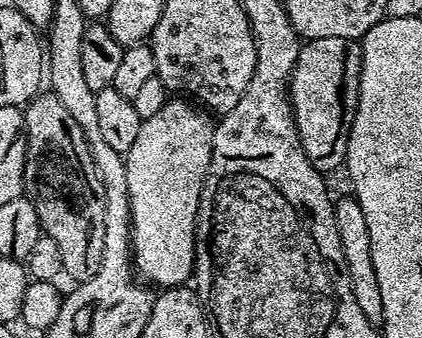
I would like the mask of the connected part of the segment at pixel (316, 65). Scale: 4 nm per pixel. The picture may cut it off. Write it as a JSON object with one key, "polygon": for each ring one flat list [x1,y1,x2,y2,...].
{"polygon":[[321,37,306,40,299,48,291,74,291,112,295,115,305,157,309,157,318,171,330,173,334,167,344,166,357,109,362,64,363,48,358,39]]}

